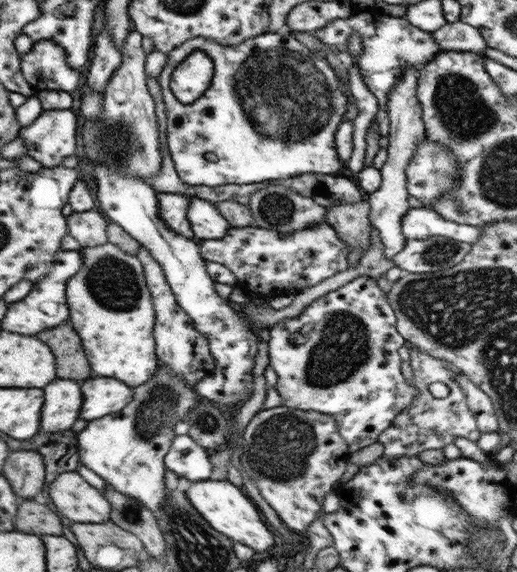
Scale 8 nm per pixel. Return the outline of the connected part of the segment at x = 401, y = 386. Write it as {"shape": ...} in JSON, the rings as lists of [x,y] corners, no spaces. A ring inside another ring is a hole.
{"shape":[[[360,276],[352,279],[348,284],[338,288],[338,290],[333,290],[325,294],[322,298],[317,298],[314,302],[311,302],[299,315],[284,319],[282,322],[273,325],[269,329],[270,341],[268,342],[267,353],[269,356],[269,365],[277,374],[277,383],[274,387],[278,390],[278,394],[284,398],[284,405],[297,408],[298,410],[314,410],[314,412],[321,412],[322,414],[331,416],[336,421],[339,433],[346,441],[350,454],[374,444],[378,440],[380,433],[384,432],[392,424],[392,421],[399,415],[399,412],[403,411],[417,395],[415,386],[406,383],[400,372],[402,359],[398,355],[398,349],[405,346],[406,341],[397,331],[396,326],[397,318],[388,302],[387,294],[378,286],[377,279],[370,278],[369,276]]]}

